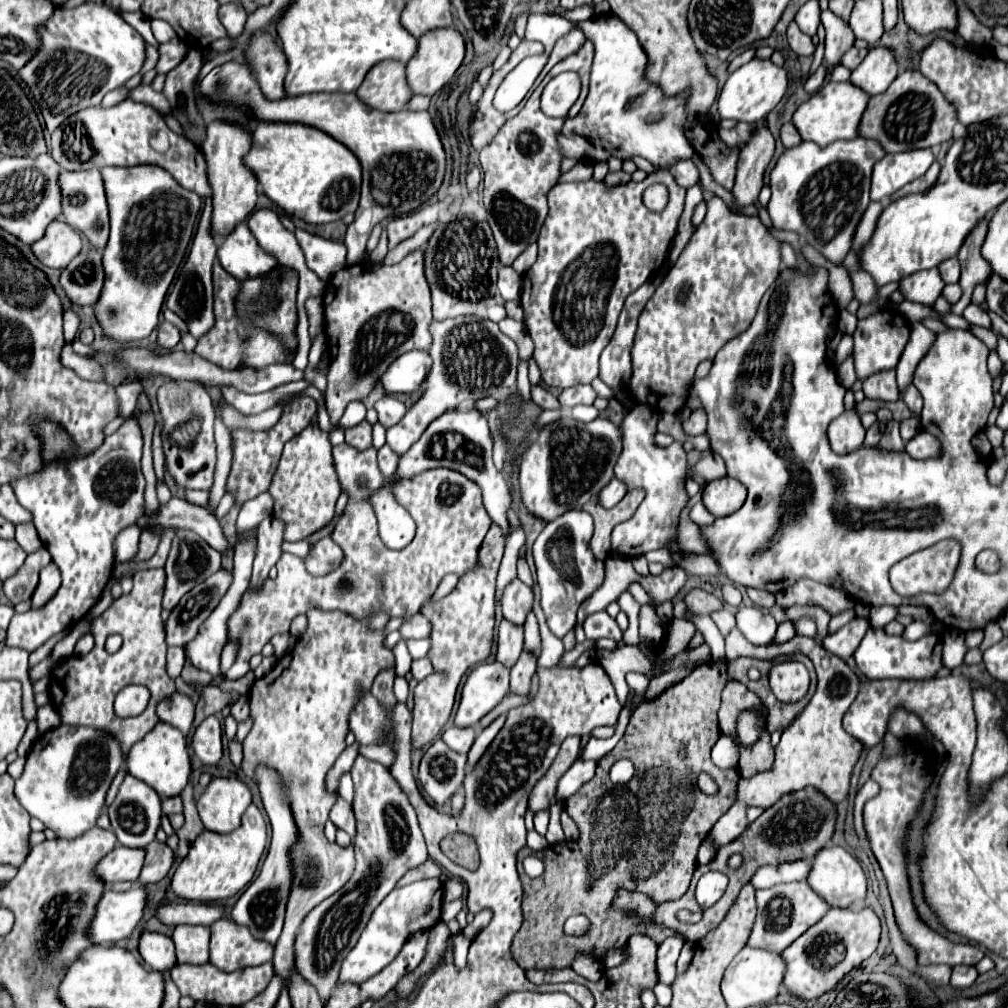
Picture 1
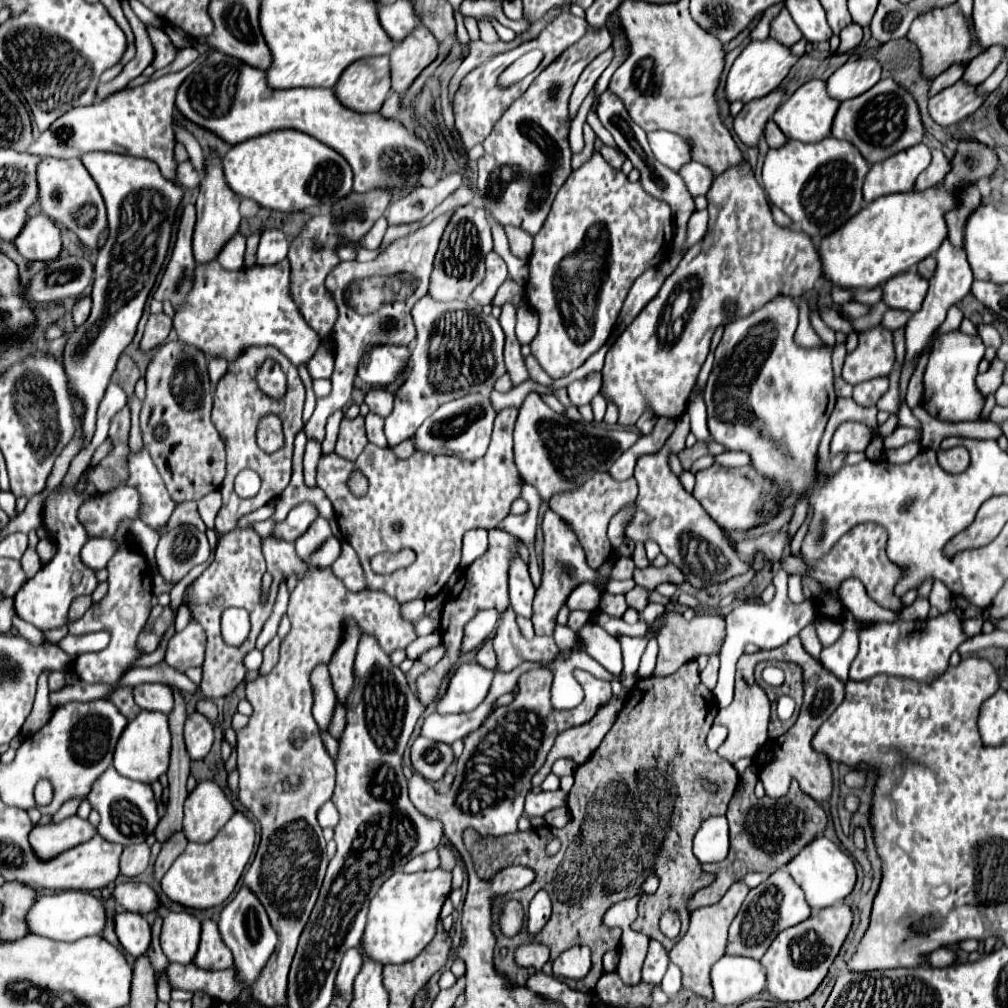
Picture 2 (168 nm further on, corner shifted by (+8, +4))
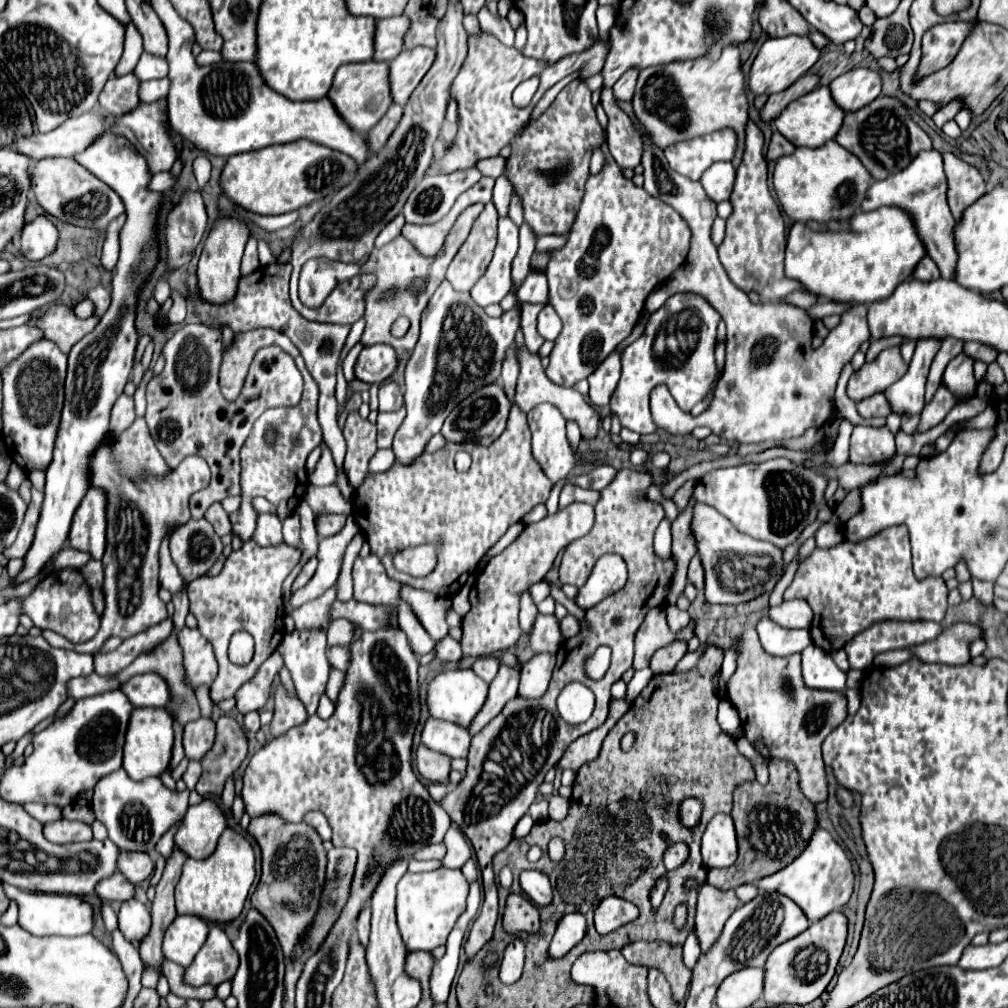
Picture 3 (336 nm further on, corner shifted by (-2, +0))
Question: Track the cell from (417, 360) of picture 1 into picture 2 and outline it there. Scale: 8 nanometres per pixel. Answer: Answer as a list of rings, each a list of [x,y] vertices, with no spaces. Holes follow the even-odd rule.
[[[376,345],[370,349],[370,353],[362,355],[358,365],[358,377],[368,385],[388,385],[404,369],[408,357],[408,347]]]

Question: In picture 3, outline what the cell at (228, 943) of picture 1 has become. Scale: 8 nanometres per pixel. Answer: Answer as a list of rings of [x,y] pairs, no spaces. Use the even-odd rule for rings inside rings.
[[[214,925],[210,929],[210,935],[204,947],[198,951],[192,965],[186,969],[184,981],[194,987],[200,987],[206,983],[220,985],[222,981],[230,981],[234,977],[238,963],[240,959],[230,939],[226,937],[220,925]]]

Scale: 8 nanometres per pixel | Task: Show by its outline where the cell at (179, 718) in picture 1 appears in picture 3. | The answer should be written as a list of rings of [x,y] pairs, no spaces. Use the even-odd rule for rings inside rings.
[[[156,673],[134,675],[120,689],[134,707],[164,707],[170,701],[168,685]]]

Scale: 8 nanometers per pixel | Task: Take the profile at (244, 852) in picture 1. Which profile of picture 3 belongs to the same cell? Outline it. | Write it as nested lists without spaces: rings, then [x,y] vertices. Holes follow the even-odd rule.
[[[226,829],[216,851],[208,859],[188,859],[176,885],[176,911],[196,915],[214,923],[228,923],[240,915],[256,877],[256,855],[252,843],[234,829]]]

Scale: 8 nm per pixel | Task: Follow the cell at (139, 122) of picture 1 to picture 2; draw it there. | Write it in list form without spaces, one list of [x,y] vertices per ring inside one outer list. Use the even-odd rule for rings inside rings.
[[[198,59],[180,73],[168,73],[160,79],[152,79],[140,87],[118,91],[104,101],[96,101],[86,107],[76,107],[60,119],[56,119],[40,137],[30,145],[30,153],[38,157],[72,159],[82,157],[88,151],[112,151],[134,157],[148,157],[154,161],[166,179],[174,179],[174,99],[180,83],[186,75],[204,59]]]

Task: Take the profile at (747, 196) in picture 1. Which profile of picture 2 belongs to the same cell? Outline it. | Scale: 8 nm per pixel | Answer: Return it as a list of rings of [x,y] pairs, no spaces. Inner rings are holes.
[[[774,89],[766,97],[746,103],[744,109],[734,117],[734,131],[748,147],[758,145],[766,121],[780,107],[780,103],[784,101],[784,95],[786,95],[784,89]]]

